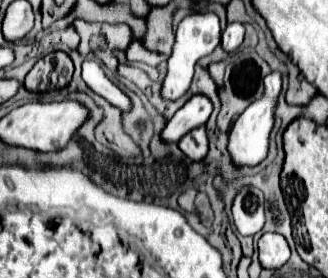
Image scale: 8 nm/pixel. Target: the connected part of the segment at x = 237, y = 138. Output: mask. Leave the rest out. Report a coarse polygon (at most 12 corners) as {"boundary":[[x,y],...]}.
{"boundary":[[281,74],[233,122],[229,152],[255,166],[269,152]]}

